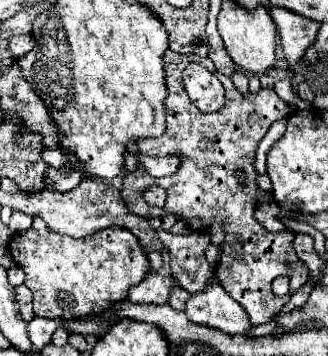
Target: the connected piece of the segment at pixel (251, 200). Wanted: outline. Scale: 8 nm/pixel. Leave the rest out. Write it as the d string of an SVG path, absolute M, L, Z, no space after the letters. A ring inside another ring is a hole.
M172 50L164 54L166 62L166 132L160 138L146 138L138 142L140 154L148 156L178 156L180 166L172 176L152 178L138 168L136 174L128 174L124 178L124 202L132 206L134 214L142 218L156 218L160 212L180 214L182 220L196 232L205 232L212 224L222 224L226 230L226 238L220 245L222 254L216 266L216 278L222 288L248 312L252 326L270 322L282 306L290 300L294 290L298 290L308 280L308 268L296 256L292 248L294 232L268 232L262 224L254 220L254 210L260 202L268 202L268 192L262 192L256 184L254 170L254 152L272 126L274 120L286 118L290 106L278 98L274 90L260 90L258 94L242 96L228 76L218 78L224 84L224 108L212 114L200 112L188 98L182 84L182 70L192 62L202 64L206 70L216 74L216 68L210 58L200 56L180 56ZM236 172L244 172L244 182L238 182ZM158 184L166 190L166 206L154 208L142 200L142 192L150 186ZM278 276L290 278L290 292L286 296L272 294L272 280Z

